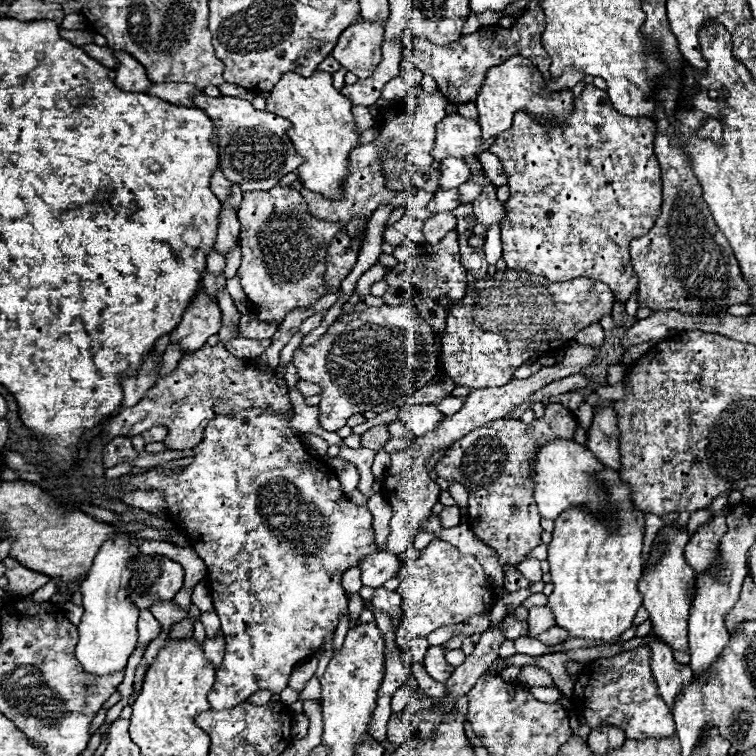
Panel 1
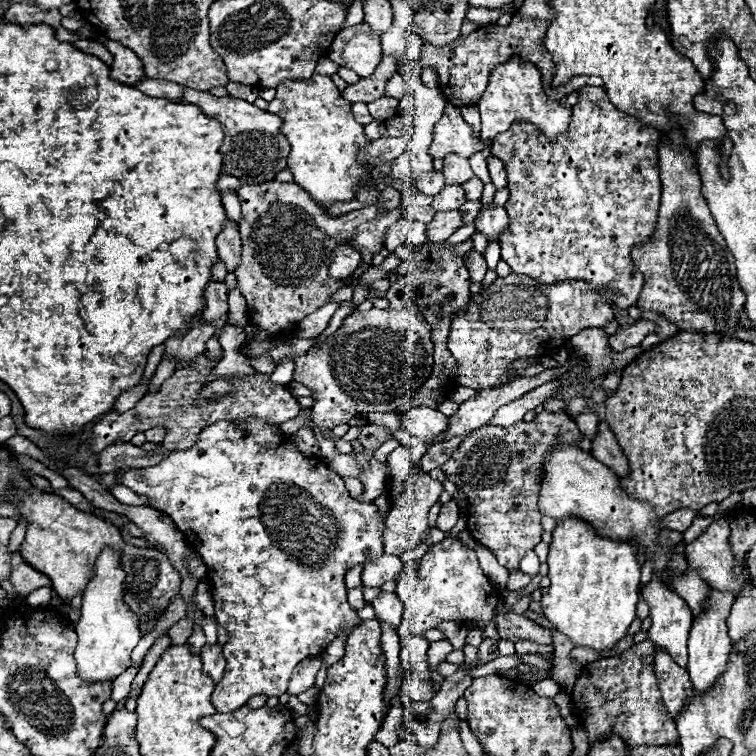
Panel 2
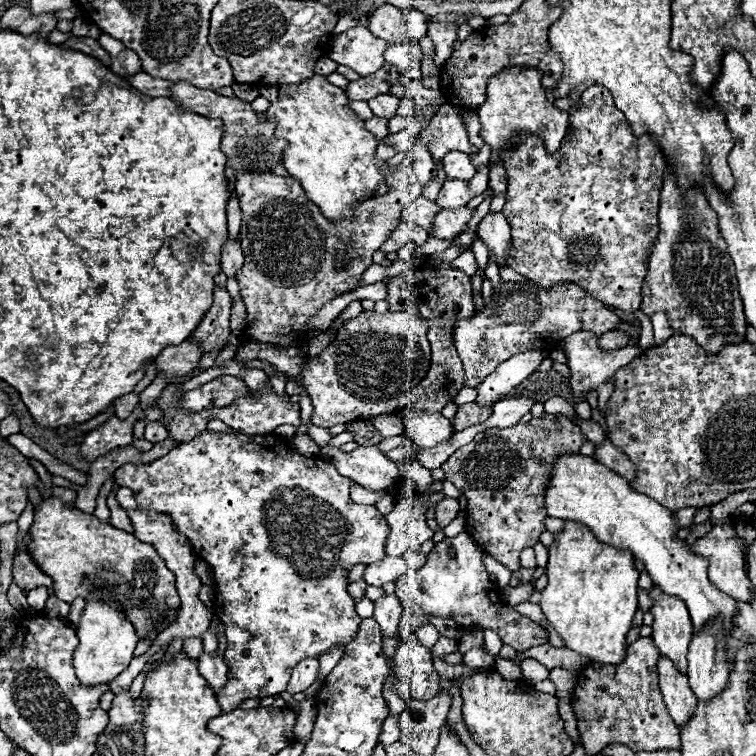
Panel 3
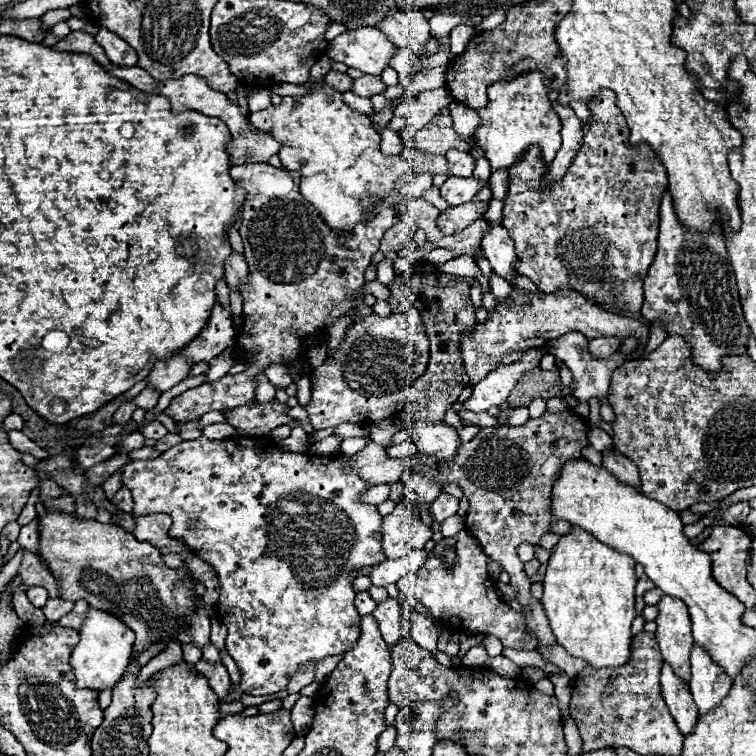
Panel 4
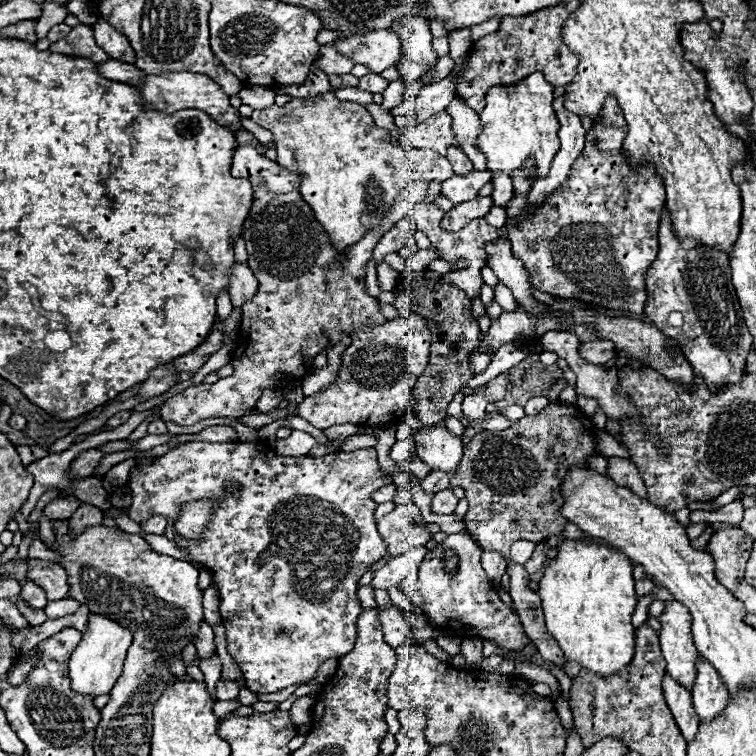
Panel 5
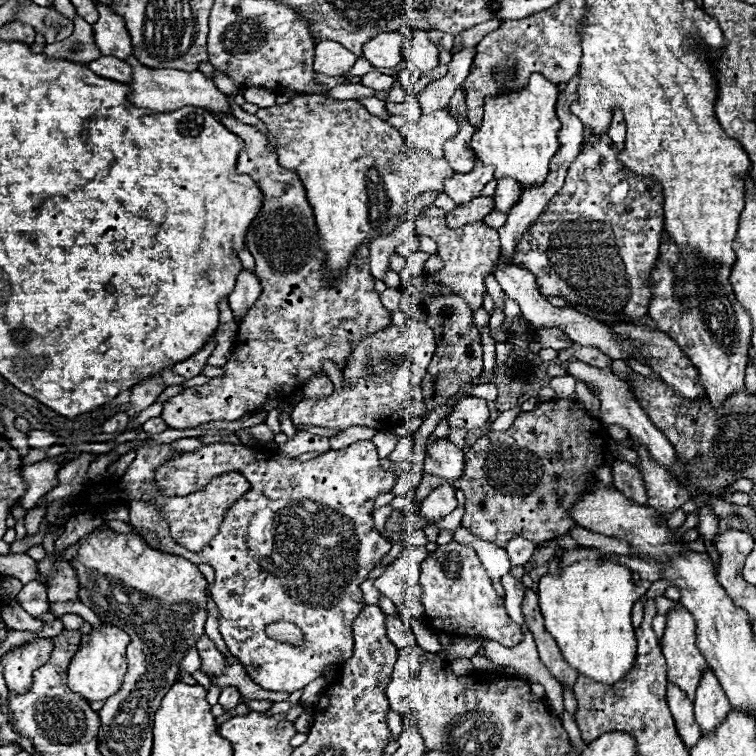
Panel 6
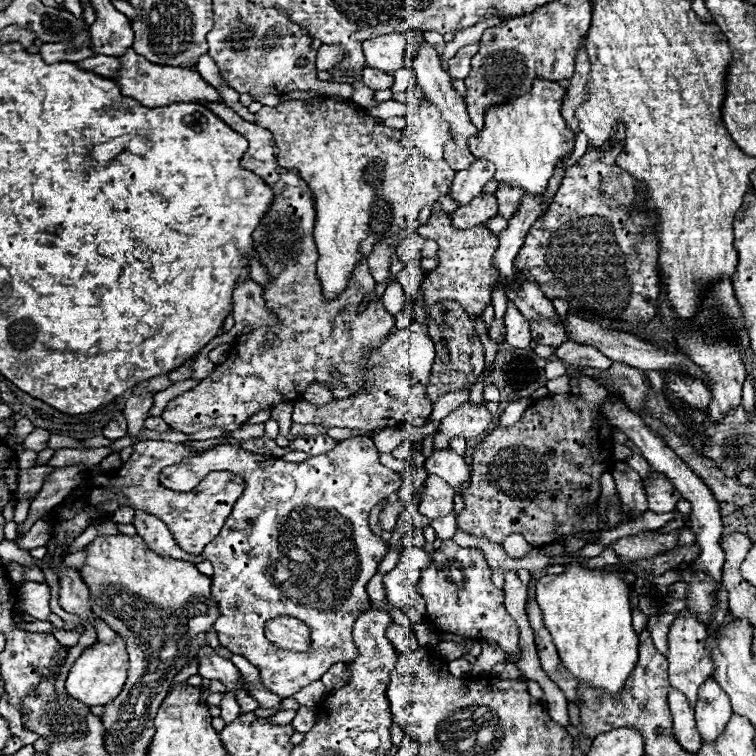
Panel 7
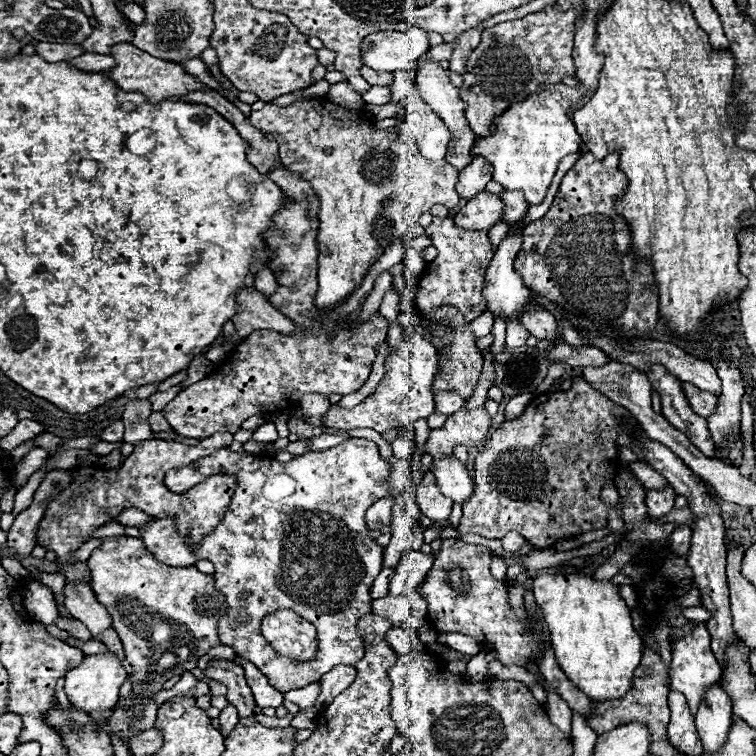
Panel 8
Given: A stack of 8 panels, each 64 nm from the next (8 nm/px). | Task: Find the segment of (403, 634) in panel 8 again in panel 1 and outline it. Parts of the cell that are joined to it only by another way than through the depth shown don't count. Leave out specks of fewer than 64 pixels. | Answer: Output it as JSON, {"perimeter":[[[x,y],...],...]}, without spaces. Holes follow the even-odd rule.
{"perimeter":[[[376,588],[372,606],[376,610],[386,612],[390,618],[398,618],[402,614],[402,596],[398,590],[386,590],[386,588]]]}

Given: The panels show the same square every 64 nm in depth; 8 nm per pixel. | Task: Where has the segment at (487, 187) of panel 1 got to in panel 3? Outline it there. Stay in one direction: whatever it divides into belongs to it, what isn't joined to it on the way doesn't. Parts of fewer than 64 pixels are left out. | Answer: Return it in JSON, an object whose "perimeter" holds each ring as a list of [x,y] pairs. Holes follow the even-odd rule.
{"perimeter":[[[488,214],[478,224],[478,236],[488,246],[490,258],[498,264],[498,268],[506,266],[506,260],[512,252],[510,242],[510,226],[502,214]]]}

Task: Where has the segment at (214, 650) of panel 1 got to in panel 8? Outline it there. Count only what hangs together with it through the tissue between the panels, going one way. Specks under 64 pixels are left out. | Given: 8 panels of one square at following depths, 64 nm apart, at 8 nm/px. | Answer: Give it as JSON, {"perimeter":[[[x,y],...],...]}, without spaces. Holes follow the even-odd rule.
{"perimeter":[[[226,706],[222,710],[222,714],[220,714],[220,732],[224,736],[228,736],[234,730],[236,724],[238,724],[238,712],[236,712],[236,708],[234,706]]]}

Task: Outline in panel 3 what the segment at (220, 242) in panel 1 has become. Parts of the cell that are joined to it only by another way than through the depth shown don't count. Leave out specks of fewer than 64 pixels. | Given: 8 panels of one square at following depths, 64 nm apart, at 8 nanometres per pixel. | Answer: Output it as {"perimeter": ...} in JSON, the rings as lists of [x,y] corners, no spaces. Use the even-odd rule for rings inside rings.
{"perimeter":[[[226,240],[224,252],[222,252],[222,272],[228,278],[234,278],[244,266],[244,254],[240,250],[240,244],[234,240]]]}

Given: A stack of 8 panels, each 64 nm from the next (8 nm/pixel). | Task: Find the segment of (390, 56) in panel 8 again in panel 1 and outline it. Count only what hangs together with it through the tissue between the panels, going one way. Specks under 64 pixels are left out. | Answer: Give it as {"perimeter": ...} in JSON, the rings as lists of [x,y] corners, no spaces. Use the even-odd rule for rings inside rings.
{"perimeter":[[[354,22],[340,34],[332,56],[358,78],[368,78],[380,62],[382,34],[384,28],[378,24]]]}

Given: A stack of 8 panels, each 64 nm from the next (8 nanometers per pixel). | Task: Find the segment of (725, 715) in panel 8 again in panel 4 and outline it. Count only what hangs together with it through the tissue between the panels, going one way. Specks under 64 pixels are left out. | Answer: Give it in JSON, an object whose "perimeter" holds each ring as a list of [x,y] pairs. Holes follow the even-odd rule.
{"perimeter":[[[698,646],[692,648],[690,660],[692,660],[690,692],[694,696],[694,704],[698,706],[700,714],[708,714],[730,692],[732,680],[726,678],[724,670],[718,668],[712,662],[712,658]]]}

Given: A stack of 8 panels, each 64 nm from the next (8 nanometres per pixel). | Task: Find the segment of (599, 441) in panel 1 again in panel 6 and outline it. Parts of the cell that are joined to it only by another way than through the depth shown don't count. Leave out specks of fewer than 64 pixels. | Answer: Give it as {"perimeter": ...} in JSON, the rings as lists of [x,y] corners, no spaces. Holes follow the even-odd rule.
{"perimeter":[[[614,460],[612,462],[612,476],[614,476],[614,488],[620,490],[628,500],[640,504],[640,498],[644,496],[646,504],[646,488],[642,482],[642,474],[638,472],[636,466],[624,462],[624,460]]]}

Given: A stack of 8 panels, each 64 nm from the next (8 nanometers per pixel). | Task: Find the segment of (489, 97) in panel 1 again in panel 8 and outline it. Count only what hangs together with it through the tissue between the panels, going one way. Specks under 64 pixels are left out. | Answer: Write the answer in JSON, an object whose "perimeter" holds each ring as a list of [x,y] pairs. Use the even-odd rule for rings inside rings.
{"perimeter":[[[556,84],[546,90],[536,90],[528,100],[512,104],[502,116],[496,118],[496,132],[492,136],[478,138],[472,146],[474,156],[482,156],[492,164],[492,180],[506,190],[518,190],[528,204],[540,204],[546,198],[546,190],[552,182],[558,164],[568,154],[580,152],[580,134],[568,118],[572,104],[578,104],[586,96],[584,86]]]}

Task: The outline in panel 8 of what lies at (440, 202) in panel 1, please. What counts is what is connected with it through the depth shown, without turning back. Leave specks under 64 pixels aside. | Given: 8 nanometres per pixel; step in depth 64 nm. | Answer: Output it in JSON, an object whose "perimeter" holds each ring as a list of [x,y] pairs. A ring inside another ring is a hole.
{"perimeter":[[[474,156],[474,160],[468,164],[468,168],[460,170],[456,190],[464,198],[474,198],[484,190],[484,186],[492,180],[490,166],[482,166],[482,158]]]}

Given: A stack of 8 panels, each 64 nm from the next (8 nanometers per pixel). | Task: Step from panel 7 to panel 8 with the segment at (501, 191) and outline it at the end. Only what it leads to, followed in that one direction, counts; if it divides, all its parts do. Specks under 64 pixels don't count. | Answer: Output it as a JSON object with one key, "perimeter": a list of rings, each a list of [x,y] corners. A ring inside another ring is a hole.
{"perimeter":[[[504,192],[500,198],[504,200],[504,216],[502,216],[502,218],[504,218],[508,224],[520,222],[520,220],[526,216],[528,204],[526,204],[522,192]]]}

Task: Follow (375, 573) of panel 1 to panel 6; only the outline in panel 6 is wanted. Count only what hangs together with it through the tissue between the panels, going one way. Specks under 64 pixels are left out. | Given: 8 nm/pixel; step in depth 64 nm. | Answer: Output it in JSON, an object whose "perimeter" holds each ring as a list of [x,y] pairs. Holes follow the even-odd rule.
{"perimeter":[[[406,548],[392,566],[376,580],[376,588],[388,596],[402,610],[404,592],[408,584],[418,584],[420,564],[426,560],[430,552],[426,548]]]}

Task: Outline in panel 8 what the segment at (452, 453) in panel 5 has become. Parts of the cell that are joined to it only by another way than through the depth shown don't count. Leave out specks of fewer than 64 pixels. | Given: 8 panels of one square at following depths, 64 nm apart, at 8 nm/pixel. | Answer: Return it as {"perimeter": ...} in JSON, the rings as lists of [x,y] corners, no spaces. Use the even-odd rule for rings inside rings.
{"perimeter":[[[458,458],[434,460],[430,472],[436,476],[436,482],[444,496],[452,498],[456,504],[464,504],[472,496],[472,478],[464,464]]]}

